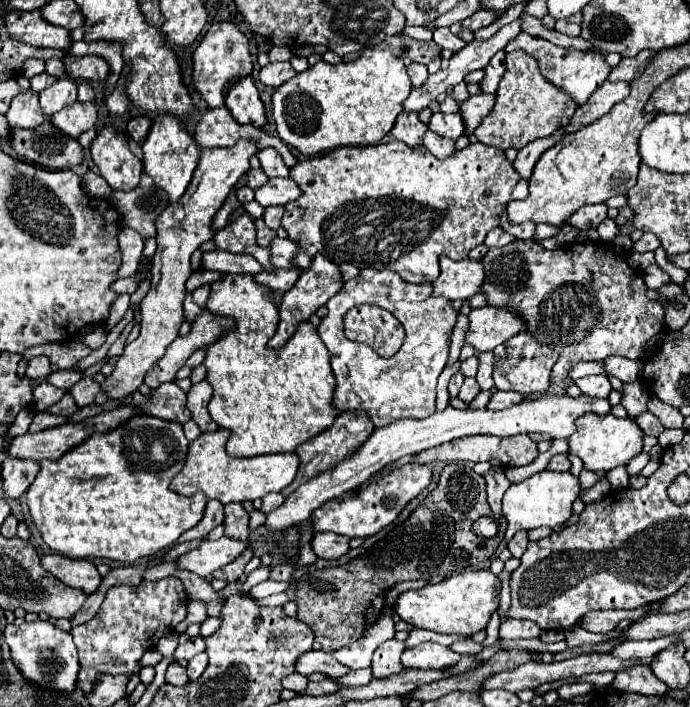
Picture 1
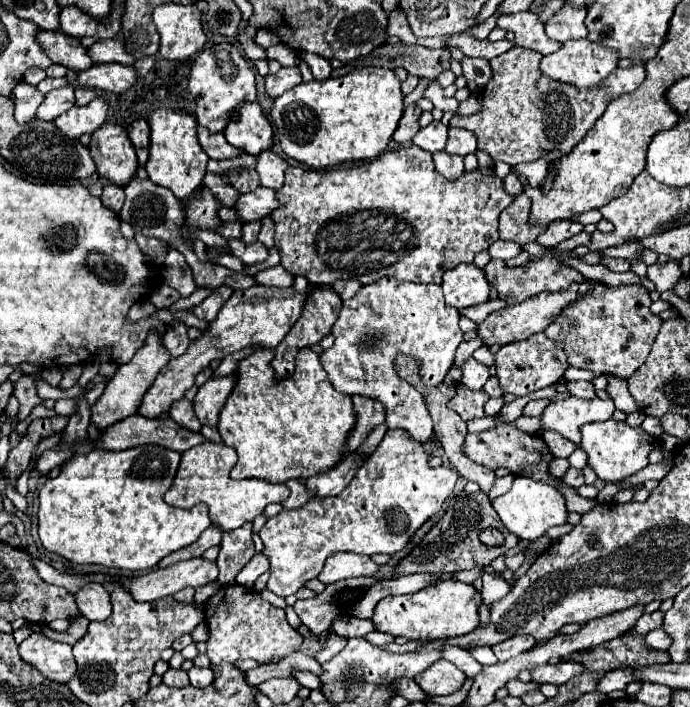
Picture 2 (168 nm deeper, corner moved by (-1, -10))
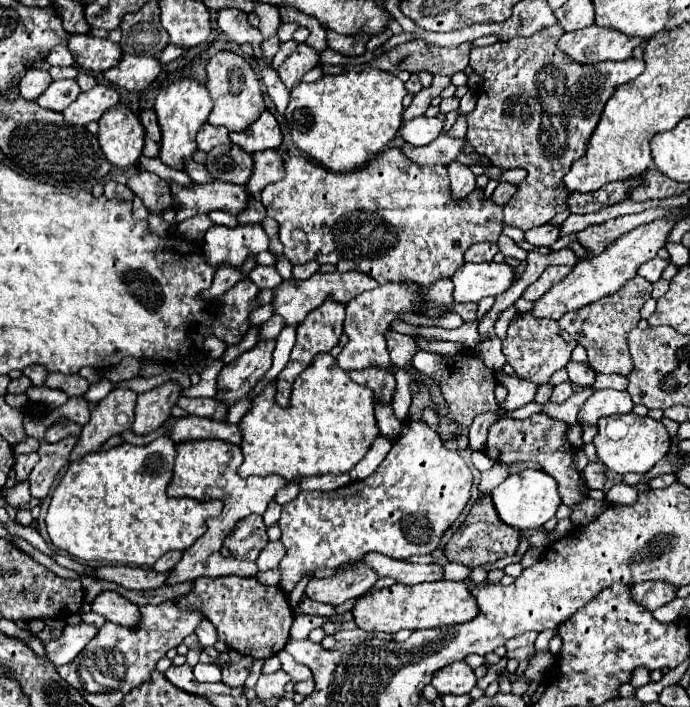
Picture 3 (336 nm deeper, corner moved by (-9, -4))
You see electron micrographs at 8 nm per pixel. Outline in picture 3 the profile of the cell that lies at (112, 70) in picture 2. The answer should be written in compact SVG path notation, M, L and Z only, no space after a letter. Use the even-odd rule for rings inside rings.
M123 55L119 65L103 71L103 77L123 89L141 91L145 89L161 71L161 65L155 57L145 55Z

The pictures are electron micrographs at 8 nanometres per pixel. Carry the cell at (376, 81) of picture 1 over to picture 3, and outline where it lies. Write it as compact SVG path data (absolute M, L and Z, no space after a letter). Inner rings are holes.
M381 69L323 75L315 83L301 81L291 89L285 119L297 149L331 171L353 171L369 163L395 137L403 123L405 95L405 83Z

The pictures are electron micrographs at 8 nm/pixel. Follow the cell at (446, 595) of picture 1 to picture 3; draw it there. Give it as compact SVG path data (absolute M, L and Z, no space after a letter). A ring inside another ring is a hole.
M435 581L411 587L395 583L391 587L363 595L353 607L353 615L359 629L397 633L401 629L415 631L415 629L435 629L443 625L467 623L479 615L479 605L467 587L467 581Z

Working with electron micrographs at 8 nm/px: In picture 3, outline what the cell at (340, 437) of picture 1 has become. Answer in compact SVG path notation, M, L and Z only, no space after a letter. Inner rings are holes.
M363 369L363 371L349 373L349 377L355 383L371 389L377 403L391 403L395 393L395 377L391 373L381 369Z

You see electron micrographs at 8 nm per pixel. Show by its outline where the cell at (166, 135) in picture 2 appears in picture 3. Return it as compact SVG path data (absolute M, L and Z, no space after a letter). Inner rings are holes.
M183 79L183 81L171 83L157 95L155 113L157 113L161 135L163 135L159 159L167 167L179 169L179 171L185 169L185 159L191 159L193 153L199 149L195 145L195 137L197 137L199 129L205 125L205 121L211 113L211 107L213 107L213 101L211 101L207 89L193 79Z

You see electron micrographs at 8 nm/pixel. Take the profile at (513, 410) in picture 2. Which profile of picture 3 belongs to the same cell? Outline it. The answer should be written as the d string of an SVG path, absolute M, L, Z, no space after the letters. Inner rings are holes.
M497 409L495 413L485 413L485 415L479 415L475 417L475 421L471 423L469 427L469 445L479 451L485 447L485 441L487 439L488 430L495 421L503 419L507 415L505 409Z

